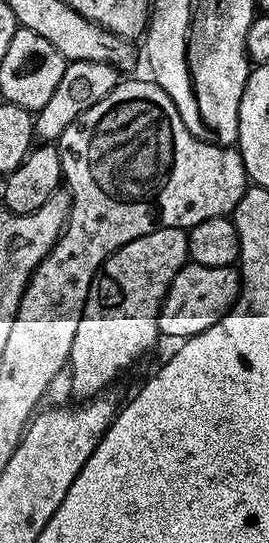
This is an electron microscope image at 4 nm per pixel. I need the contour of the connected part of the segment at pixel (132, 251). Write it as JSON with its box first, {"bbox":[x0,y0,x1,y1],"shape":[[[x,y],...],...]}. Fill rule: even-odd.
{"bbox":[68,227,189,399],"shape":[[[174,227],[150,231],[150,235],[142,235],[126,243],[126,247],[114,251],[105,259],[103,267],[96,272],[96,278],[92,281],[82,319],[78,319],[78,335],[74,335],[74,347],[68,356],[70,373],[72,369],[72,389],[80,396],[77,398],[91,399],[103,394],[107,390],[104,388],[119,373],[126,372],[143,353],[155,347],[156,337],[161,336],[158,315],[166,299],[166,291],[170,283],[174,283],[174,275],[178,275],[178,271],[186,264],[189,264],[188,234]]]}

